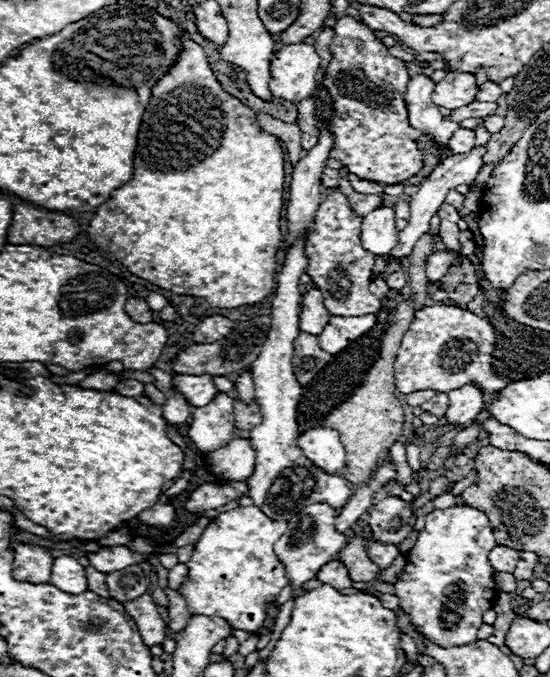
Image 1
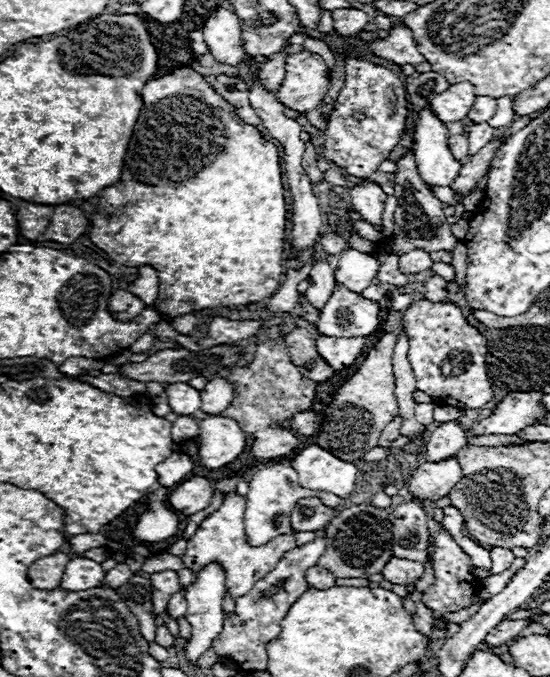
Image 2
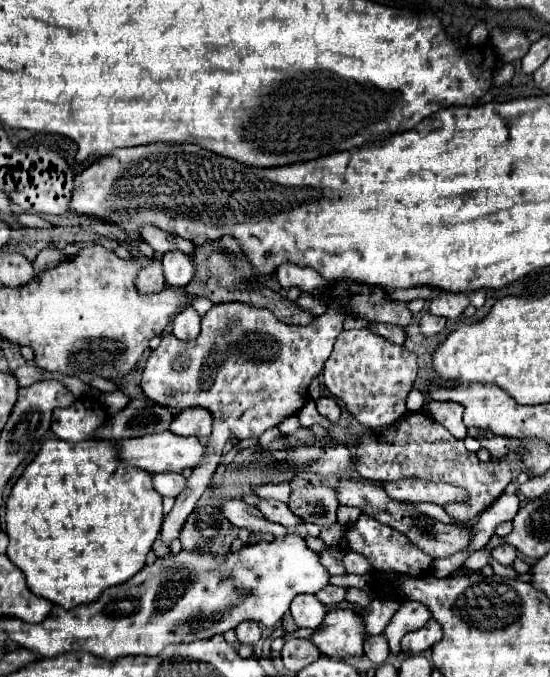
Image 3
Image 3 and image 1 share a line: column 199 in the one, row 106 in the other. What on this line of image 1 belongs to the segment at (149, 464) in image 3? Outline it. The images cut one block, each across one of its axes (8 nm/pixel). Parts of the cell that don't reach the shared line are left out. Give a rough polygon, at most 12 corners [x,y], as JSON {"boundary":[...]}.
{"boundary":[[446,74],[432,102],[456,110],[474,102],[474,74]]}

